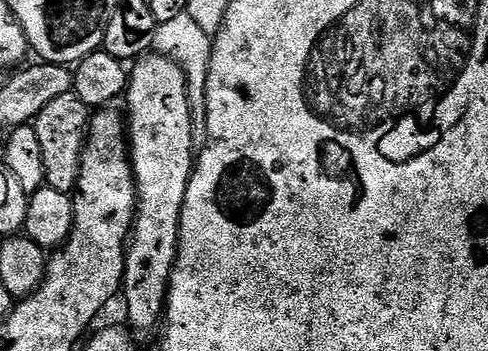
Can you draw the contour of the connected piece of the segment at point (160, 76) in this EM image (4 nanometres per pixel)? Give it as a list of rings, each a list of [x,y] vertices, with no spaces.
[[[147,54],[136,59],[133,67],[125,93],[125,119],[137,203],[135,225],[127,242],[121,300],[127,303],[130,327],[138,333],[151,332],[155,327],[156,331],[165,316],[167,291],[179,249],[181,210],[197,159],[197,147],[186,75],[177,62],[158,54]]]

